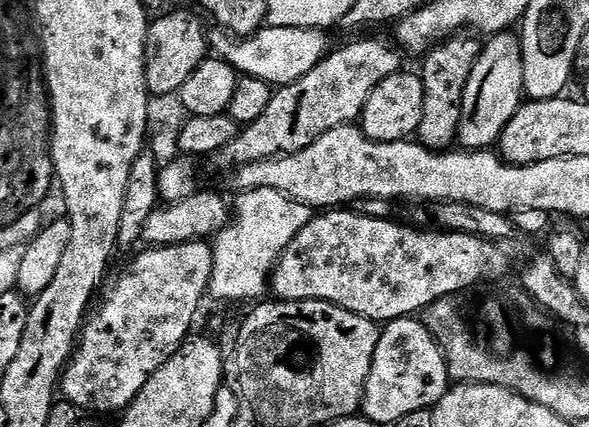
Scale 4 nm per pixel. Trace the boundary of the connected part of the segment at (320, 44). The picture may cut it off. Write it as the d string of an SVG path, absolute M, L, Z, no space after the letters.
M265 27L259 29L251 37L237 39L232 35L213 36L211 48L217 58L228 61L236 69L237 74L246 77L257 77L274 87L289 85L291 81L302 79L330 52L329 34L322 29L306 27Z

